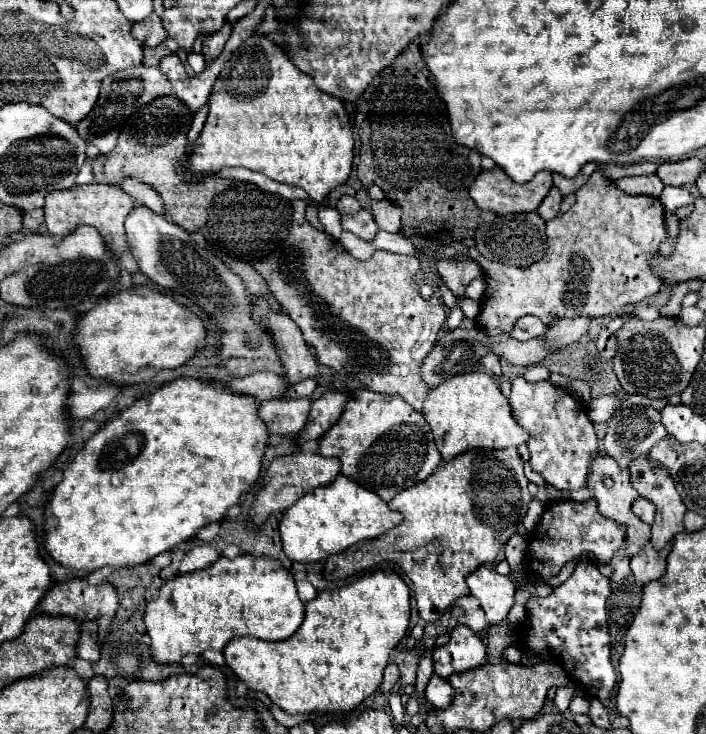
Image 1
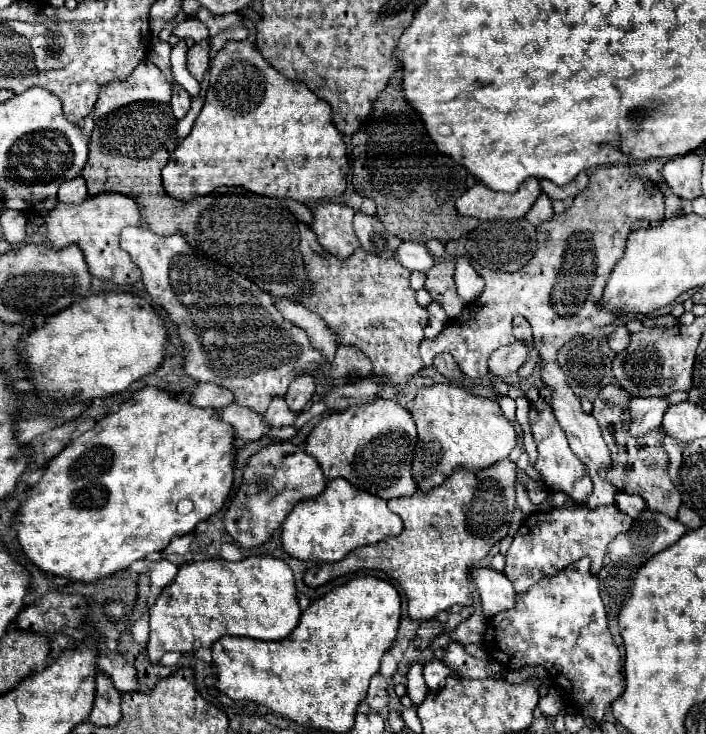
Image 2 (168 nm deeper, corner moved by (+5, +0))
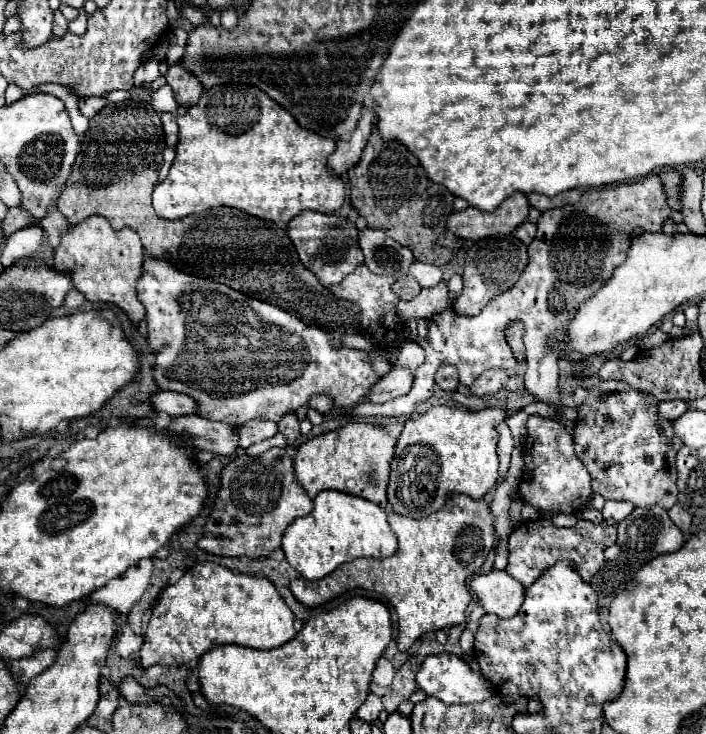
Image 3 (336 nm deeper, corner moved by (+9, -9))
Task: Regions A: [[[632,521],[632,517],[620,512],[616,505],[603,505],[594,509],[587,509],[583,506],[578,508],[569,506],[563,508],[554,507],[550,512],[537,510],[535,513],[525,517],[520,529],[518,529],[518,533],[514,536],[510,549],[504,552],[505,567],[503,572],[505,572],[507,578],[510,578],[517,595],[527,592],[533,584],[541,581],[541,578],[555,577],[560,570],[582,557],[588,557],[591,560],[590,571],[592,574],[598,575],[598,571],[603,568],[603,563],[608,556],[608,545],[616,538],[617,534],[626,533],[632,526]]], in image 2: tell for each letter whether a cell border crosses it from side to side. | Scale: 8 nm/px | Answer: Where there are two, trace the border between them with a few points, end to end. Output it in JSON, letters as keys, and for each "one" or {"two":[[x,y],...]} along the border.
{"A":"one"}

